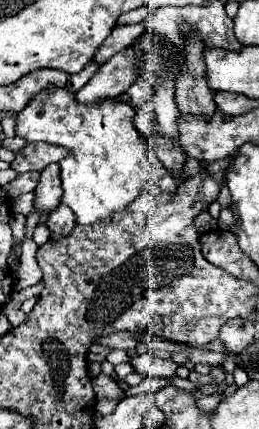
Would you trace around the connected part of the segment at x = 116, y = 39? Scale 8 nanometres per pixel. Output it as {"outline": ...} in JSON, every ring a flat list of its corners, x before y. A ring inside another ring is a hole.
{"outline":[[135,23,135,25,115,25,111,35,103,41,103,45,99,47,95,61,103,63,109,57,113,57,115,53,119,53,121,49,129,47,135,43,135,39,143,37,143,33,147,33,147,29,143,31,143,23]]}

